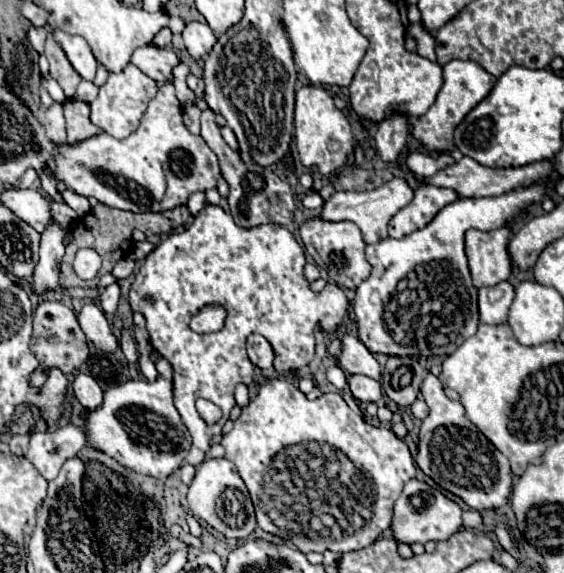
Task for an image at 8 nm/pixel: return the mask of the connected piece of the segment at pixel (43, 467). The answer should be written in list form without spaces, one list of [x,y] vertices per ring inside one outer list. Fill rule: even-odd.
[[[79,426],[33,432],[27,460],[41,472],[45,480],[53,480],[61,470],[61,464],[73,458],[85,444],[87,442]]]

